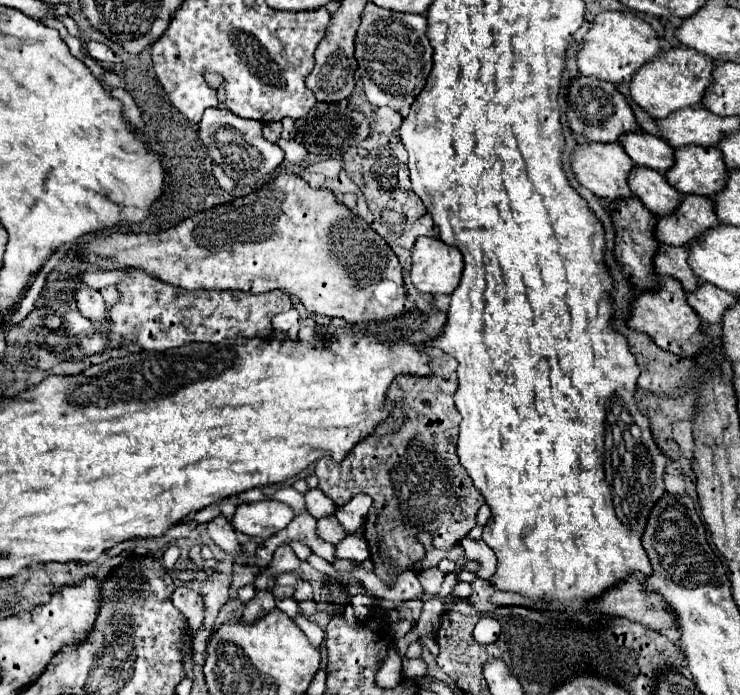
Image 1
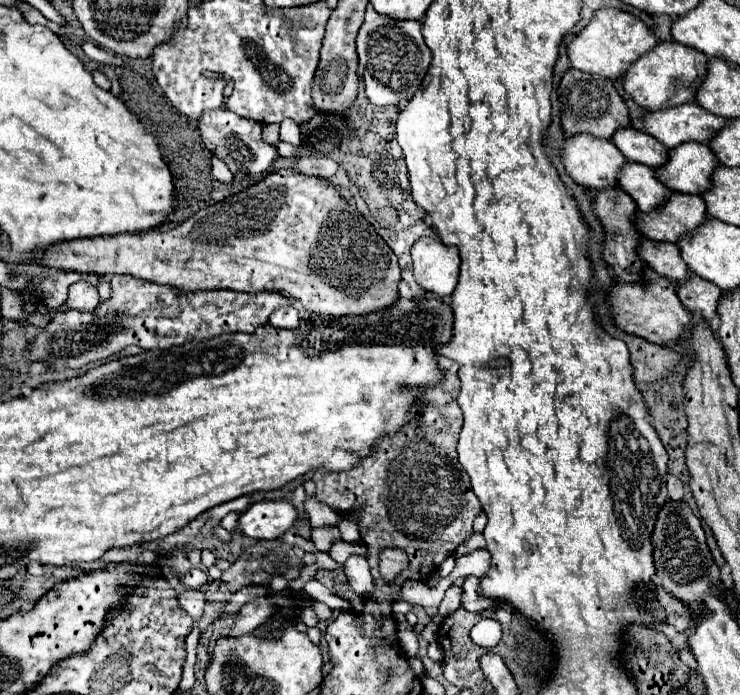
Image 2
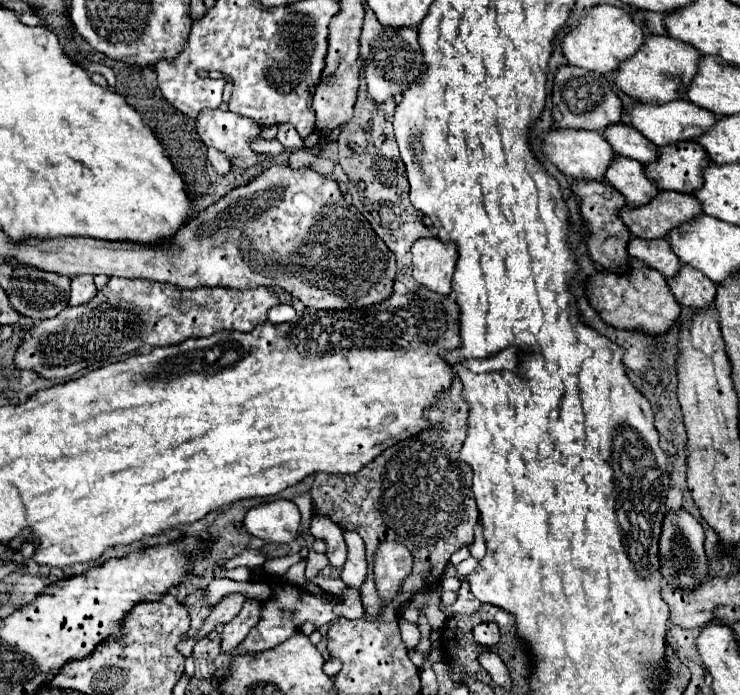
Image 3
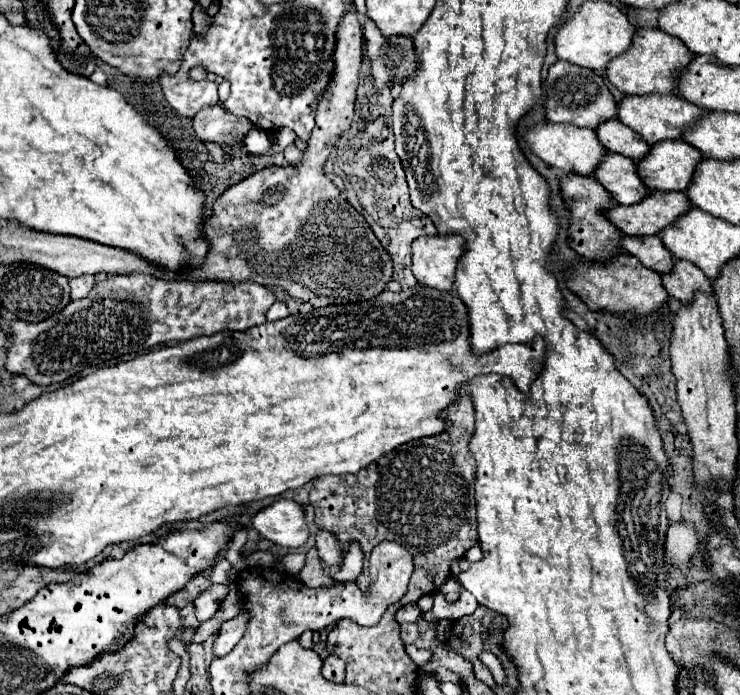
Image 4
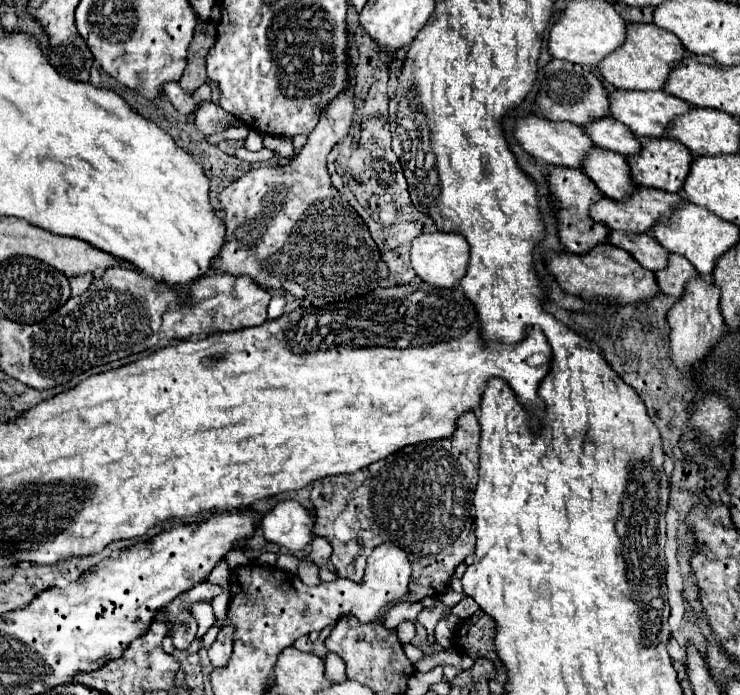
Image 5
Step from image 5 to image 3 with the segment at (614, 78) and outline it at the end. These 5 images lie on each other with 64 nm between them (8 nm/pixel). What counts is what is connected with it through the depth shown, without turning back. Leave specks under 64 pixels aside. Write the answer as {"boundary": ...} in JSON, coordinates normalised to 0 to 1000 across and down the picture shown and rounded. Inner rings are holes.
{"boundary":[[[873,52],[865,75],[843,89],[832,101],[832,121],[841,132],[854,138],[870,150],[900,150],[908,144],[927,141],[927,129],[941,109],[941,98],[946,92],[946,75],[919,58],[905,52]]]}

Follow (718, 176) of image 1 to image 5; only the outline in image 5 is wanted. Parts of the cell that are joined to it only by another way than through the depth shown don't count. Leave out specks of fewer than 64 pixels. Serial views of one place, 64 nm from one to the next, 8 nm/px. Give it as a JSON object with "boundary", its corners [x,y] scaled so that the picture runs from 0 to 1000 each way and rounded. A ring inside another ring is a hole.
{"boundary":[[[911,199],[862,201],[868,207],[865,224],[849,227],[854,256],[859,256],[865,268],[919,276],[924,268],[924,256],[930,253],[932,236],[941,224]]]}

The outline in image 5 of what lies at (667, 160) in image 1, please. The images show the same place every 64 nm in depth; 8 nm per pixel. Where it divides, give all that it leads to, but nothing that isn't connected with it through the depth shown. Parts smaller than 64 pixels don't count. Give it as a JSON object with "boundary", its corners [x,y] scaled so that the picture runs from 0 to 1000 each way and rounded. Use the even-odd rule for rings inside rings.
{"boundary":[[[827,167],[803,173],[797,181],[789,181],[795,196],[800,196],[800,204],[816,216],[835,219],[841,224],[857,224],[865,222],[865,204],[857,196],[854,187],[849,187],[843,178],[830,173]]]}

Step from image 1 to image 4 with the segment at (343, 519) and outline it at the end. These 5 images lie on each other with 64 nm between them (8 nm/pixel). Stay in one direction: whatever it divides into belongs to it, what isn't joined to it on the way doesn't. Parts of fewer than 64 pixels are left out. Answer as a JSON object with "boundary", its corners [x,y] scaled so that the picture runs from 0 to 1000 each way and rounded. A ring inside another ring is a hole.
{"boundary":[[[478,777],[459,814],[459,823],[451,826],[451,835],[454,837],[481,837],[481,832],[489,823],[489,812],[492,812],[492,794],[489,794],[486,780]]]}

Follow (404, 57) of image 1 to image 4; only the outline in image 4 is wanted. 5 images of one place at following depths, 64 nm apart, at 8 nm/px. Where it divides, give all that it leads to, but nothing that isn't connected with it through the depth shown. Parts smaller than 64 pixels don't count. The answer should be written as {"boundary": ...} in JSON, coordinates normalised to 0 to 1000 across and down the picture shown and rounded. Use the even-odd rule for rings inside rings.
{"boundary":[[[492,14],[492,78],[500,83],[500,109],[508,132],[516,132],[519,127],[527,127],[530,121],[543,121],[549,112],[559,109],[565,101],[565,81],[562,69],[554,52],[514,52],[514,40],[497,26]]]}

